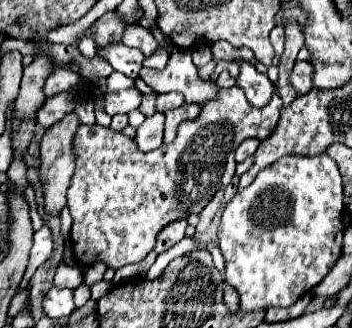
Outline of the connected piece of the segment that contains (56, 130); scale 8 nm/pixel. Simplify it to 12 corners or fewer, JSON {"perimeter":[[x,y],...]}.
{"perimeter":[[76,113],[40,145],[44,211],[58,217],[74,173]]}

